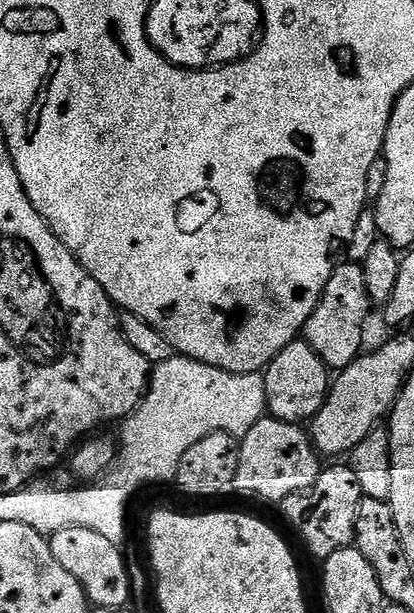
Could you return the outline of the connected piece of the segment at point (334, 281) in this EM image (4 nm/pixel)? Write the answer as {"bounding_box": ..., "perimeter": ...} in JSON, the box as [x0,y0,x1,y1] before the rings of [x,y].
{"bounding_box":[301,260,372,372],"perimeter":[[[349,260],[343,263],[343,266],[342,263],[335,265],[312,316],[301,332],[301,337],[312,348],[312,352],[316,352],[316,356],[320,356],[320,360],[324,360],[324,364],[332,372],[348,368],[363,353],[366,321],[370,318],[370,310],[372,311],[361,265]]]}

